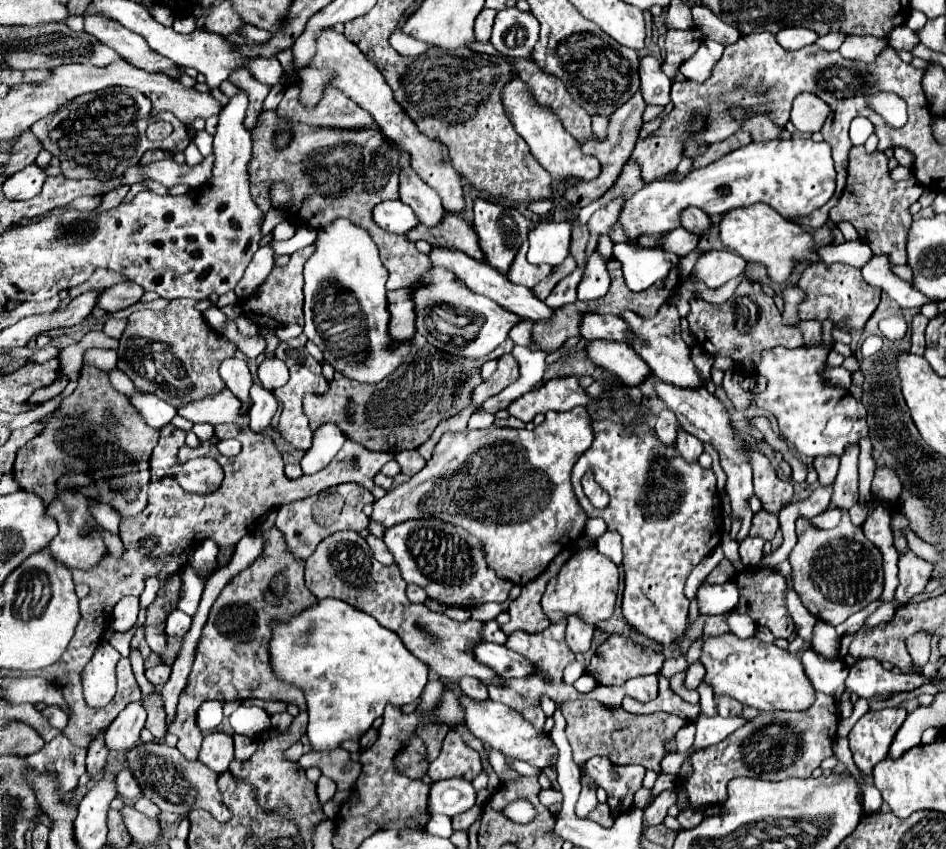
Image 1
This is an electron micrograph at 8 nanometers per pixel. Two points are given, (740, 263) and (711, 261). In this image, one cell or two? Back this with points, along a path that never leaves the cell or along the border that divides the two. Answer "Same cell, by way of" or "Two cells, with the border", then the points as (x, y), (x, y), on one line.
Same cell, by way of (725, 263)

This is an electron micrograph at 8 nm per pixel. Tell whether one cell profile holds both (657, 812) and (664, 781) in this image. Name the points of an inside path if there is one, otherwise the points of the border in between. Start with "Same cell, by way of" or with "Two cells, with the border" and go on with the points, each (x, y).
Two cells, with the border (645, 808), (649, 808), (652, 802), (654, 802), (654, 800), (662, 792), (664, 792), (664, 790), (675, 790)

